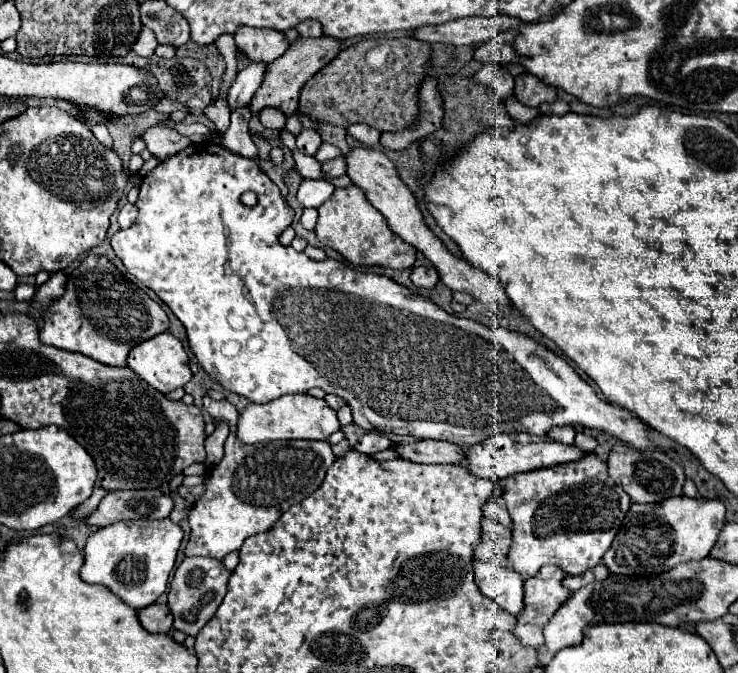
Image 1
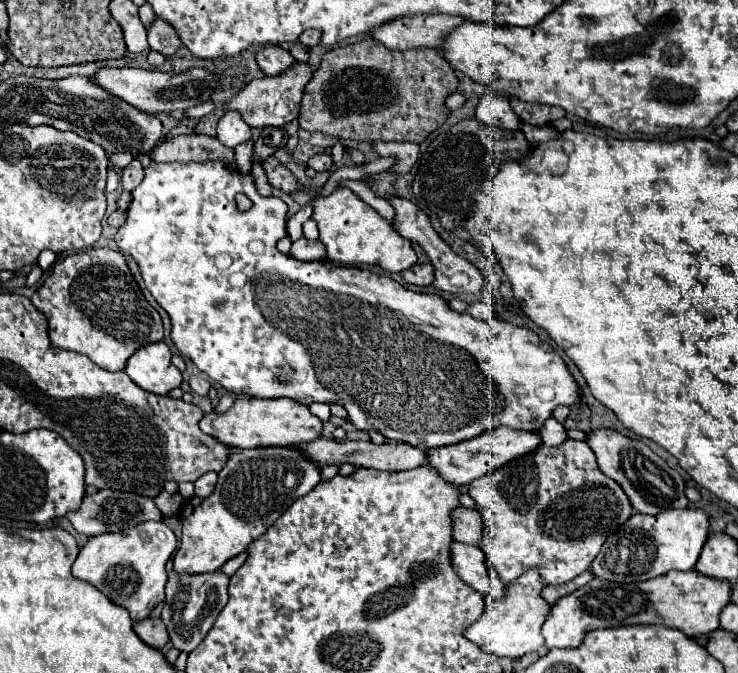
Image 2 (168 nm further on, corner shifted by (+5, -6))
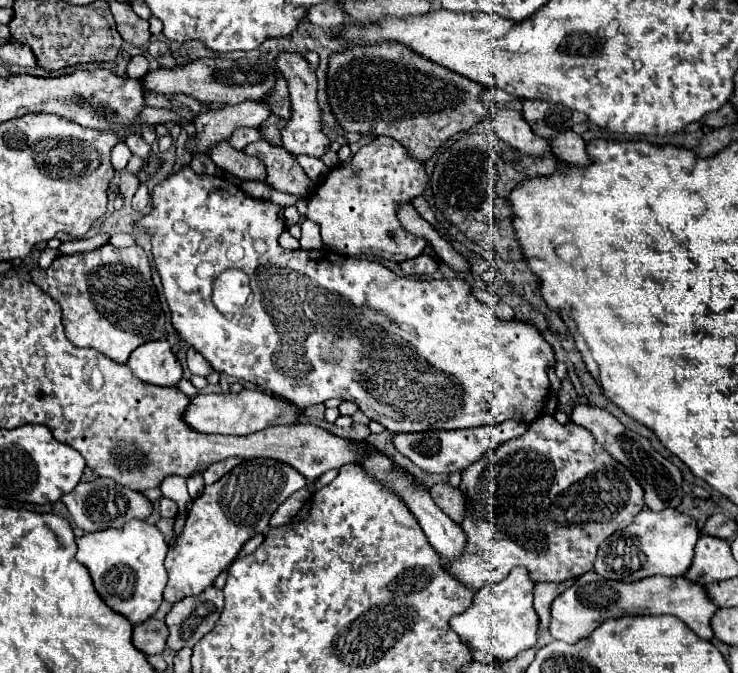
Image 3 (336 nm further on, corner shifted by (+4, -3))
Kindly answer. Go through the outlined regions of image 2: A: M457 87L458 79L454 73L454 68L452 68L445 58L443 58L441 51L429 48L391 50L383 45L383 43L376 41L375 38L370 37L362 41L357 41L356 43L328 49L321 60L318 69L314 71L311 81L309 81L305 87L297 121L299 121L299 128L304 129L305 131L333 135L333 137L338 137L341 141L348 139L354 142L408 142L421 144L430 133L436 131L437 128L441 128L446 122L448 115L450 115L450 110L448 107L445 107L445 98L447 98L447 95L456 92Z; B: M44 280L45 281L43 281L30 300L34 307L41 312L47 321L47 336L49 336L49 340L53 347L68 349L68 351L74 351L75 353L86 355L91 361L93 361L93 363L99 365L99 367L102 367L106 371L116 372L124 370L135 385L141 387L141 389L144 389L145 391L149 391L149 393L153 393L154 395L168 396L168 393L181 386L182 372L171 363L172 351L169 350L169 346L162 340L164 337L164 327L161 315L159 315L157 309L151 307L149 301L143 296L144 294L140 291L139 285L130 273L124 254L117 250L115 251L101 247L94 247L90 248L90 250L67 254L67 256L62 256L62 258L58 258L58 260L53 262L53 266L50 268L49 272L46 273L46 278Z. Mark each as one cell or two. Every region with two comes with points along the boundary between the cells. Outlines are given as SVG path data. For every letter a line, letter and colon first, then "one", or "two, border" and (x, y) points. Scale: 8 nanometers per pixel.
A: one
B: two, border (162, 340), (141, 346), (126, 361), (124, 369)

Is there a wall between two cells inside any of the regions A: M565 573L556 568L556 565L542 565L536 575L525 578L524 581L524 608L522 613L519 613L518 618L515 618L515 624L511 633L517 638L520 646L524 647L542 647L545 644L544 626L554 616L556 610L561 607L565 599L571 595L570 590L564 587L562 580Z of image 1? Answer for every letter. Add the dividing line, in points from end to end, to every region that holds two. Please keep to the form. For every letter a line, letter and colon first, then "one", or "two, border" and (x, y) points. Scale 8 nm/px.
A: one

